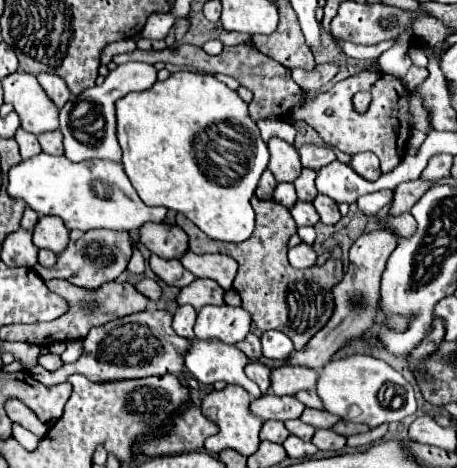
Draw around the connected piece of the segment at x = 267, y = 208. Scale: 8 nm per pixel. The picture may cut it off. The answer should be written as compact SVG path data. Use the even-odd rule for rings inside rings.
M252 199L256 211L256 229L250 239L242 243L222 243L204 235L190 219L182 213L176 215L176 225L186 231L190 237L190 251L194 253L226 253L238 261L238 273L234 279L234 291L242 297L242 309L250 313L252 321L260 331L278 329L286 333L294 349L302 349L328 321L334 309L332 285L338 283L344 275L340 259L328 259L322 267L294 269L286 257L286 243L294 235L294 219L286 207L276 201Z

